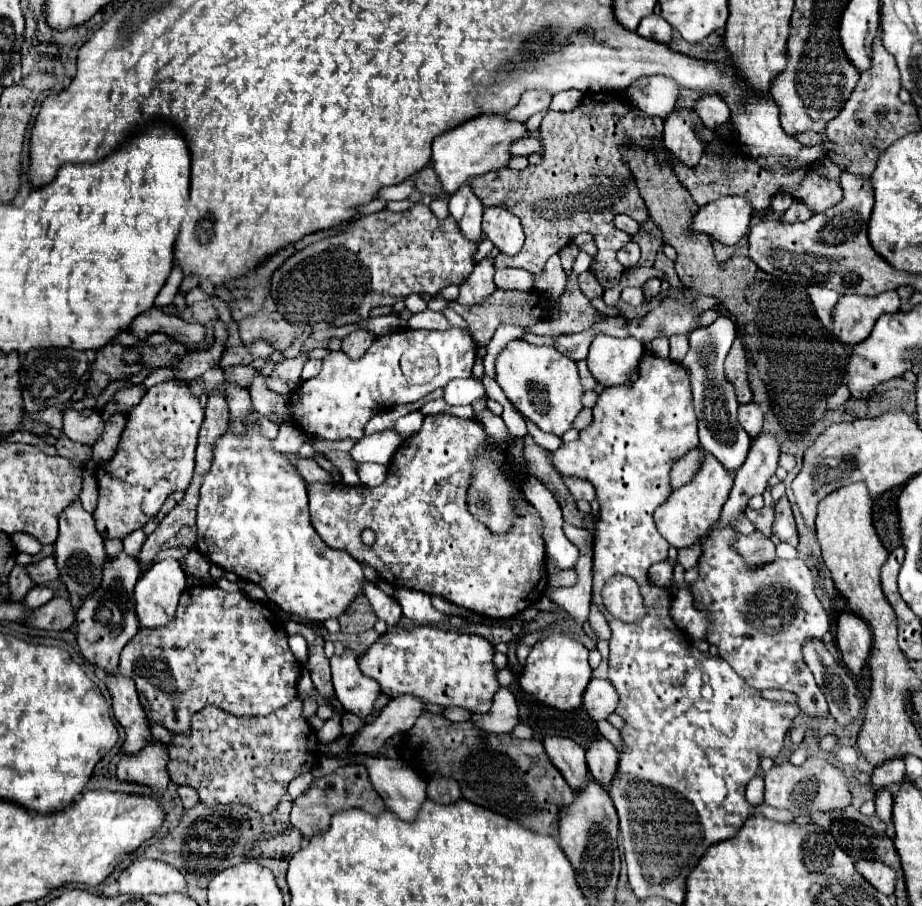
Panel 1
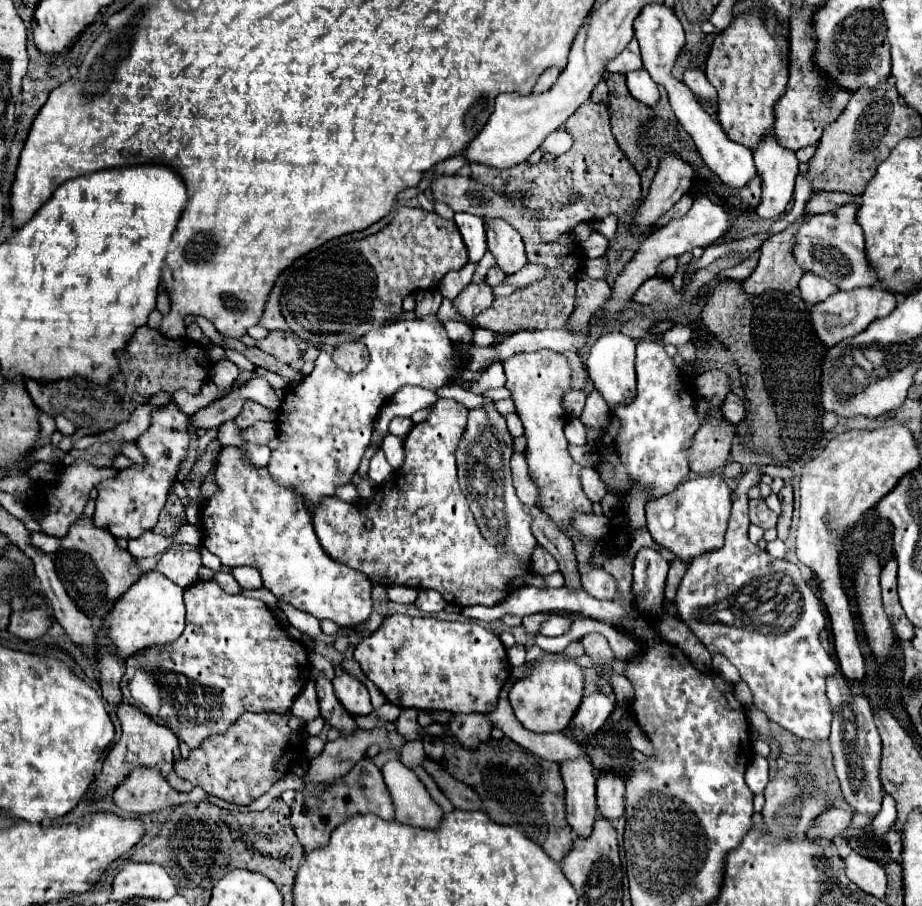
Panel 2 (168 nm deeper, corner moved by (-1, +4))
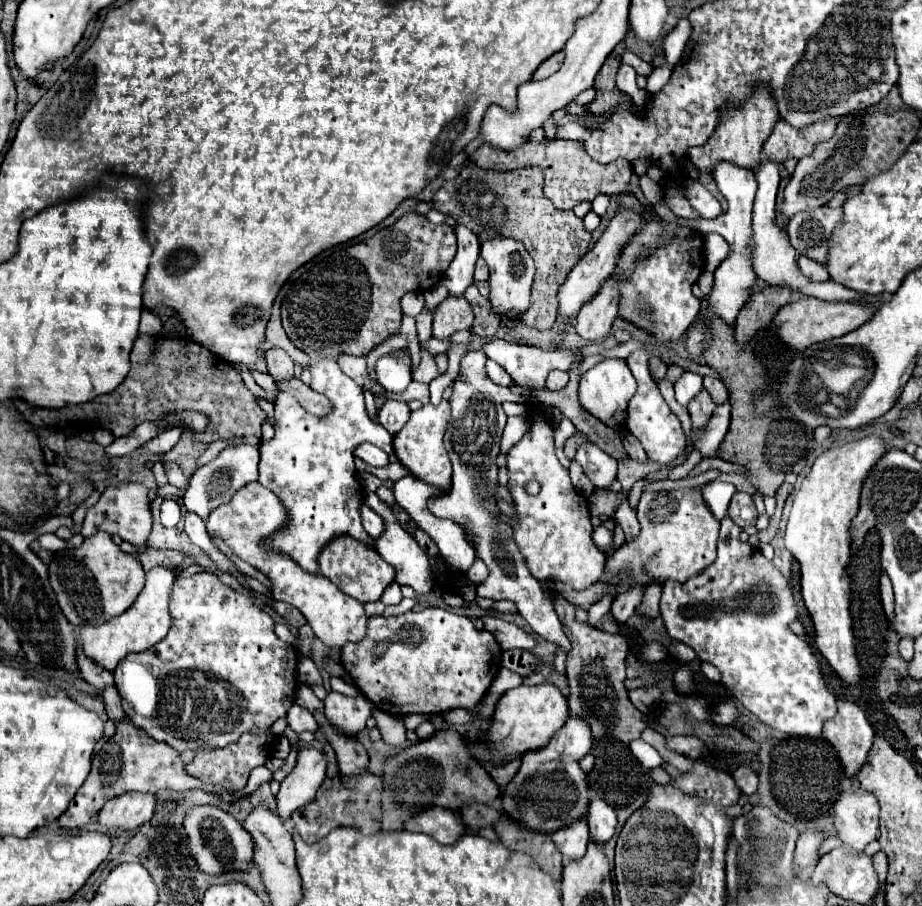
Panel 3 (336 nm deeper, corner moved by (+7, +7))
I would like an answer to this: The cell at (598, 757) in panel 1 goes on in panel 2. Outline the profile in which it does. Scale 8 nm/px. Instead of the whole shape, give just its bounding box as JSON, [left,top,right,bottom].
[596,773,624,821]

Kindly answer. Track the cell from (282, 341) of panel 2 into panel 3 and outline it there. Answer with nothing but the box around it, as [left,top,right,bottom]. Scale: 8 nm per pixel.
[264,346,294,380]

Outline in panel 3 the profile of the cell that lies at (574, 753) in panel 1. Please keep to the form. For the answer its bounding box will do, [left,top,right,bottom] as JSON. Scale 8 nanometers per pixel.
[552,816,590,860]

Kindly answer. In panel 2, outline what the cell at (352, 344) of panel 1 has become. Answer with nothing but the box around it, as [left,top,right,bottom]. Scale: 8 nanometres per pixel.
[332,343,368,373]

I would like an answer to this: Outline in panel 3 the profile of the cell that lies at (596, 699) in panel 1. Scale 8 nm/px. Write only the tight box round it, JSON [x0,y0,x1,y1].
[502,716,592,832]

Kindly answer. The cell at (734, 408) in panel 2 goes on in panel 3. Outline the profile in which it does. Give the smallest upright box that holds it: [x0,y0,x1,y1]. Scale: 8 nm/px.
[704,376,728,404]

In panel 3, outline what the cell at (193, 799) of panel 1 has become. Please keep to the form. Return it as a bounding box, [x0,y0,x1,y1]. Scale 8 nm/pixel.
[58,722,273,828]

